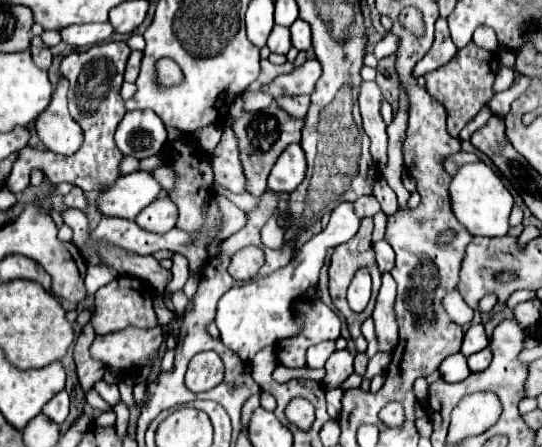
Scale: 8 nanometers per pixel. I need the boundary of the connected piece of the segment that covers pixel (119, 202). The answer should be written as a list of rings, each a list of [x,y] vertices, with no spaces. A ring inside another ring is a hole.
[[[135,171],[117,179],[117,187],[99,193],[99,209],[103,215],[135,219],[161,193],[159,181],[151,171]]]

